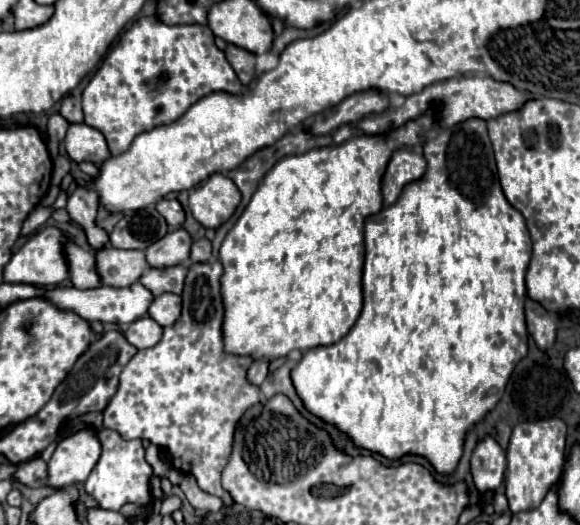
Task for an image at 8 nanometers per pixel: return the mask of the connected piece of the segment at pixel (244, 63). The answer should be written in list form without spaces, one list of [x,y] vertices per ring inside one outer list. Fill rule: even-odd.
[[[233,44],[227,46],[225,56],[227,56],[227,62],[231,64],[231,68],[235,70],[237,78],[241,80],[241,84],[247,86],[255,78],[255,56]]]

